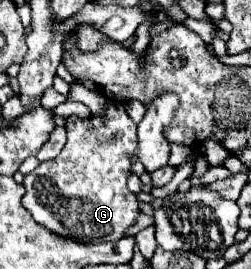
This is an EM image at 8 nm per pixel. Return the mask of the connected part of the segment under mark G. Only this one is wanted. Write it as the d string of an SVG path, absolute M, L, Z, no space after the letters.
M108 101L106 117L88 117L76 119L66 117L66 145L60 155L50 163L40 163L38 169L24 177L26 195L22 199L24 207L32 213L36 223L46 227L52 233L64 235L68 239L80 243L108 243L118 241L122 233L136 221L138 217L138 199L126 187L126 179L130 177L130 155L136 153L136 123L128 117L124 105Z

